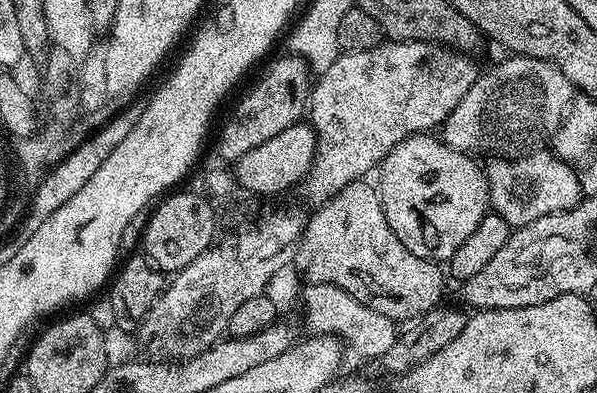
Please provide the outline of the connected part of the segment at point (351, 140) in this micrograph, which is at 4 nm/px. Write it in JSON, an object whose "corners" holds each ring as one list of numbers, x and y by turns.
{"corners":[[385,40,379,46,369,50,349,50,337,54,334,64,330,64,330,68,324,70,315,81,310,95,310,125,316,132,316,155,314,156,314,164,302,183,302,191,304,190,305,196,312,201,312,204,327,202,339,190,346,188,346,184,367,179,369,177,368,173,371,170,373,173,383,162,384,157,398,144,402,144,402,140,406,140,415,134,432,132,437,128,443,127,444,121,452,115,454,108,462,100,462,96,466,96,466,92,470,92,470,88,476,83,477,78,482,73,481,67,476,67,476,62,472,58,475,57,447,46,442,46,438,42,398,42,395,40]]}

